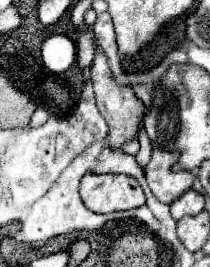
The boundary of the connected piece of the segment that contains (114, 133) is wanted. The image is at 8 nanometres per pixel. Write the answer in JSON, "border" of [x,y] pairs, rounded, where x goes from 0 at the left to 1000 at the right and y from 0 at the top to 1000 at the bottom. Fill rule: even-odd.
{"border":[[[452,165],[452,225],[443,225],[443,247],[433,247],[433,300],[443,300],[443,330],[452,330],[462,404],[490,427],[490,442],[510,449],[510,464],[519,464],[519,517],[529,517],[519,539],[529,539],[529,554],[576,554],[586,532],[652,509],[652,479],[681,457],[690,397],[614,322],[586,322],[576,307],[557,307],[538,292],[529,255],[519,255],[519,225],[510,225],[500,195],[462,165]]]}

